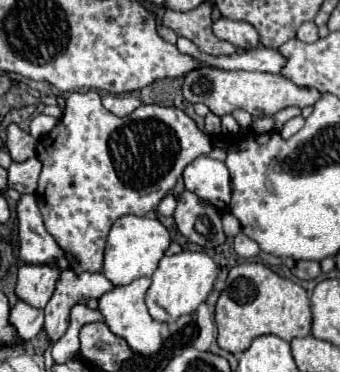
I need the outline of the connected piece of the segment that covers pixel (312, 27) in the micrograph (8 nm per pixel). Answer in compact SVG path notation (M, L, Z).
M311 21L311 23L305 23L299 27L297 31L297 39L303 41L303 43L315 43L319 37L317 37L317 25Z

